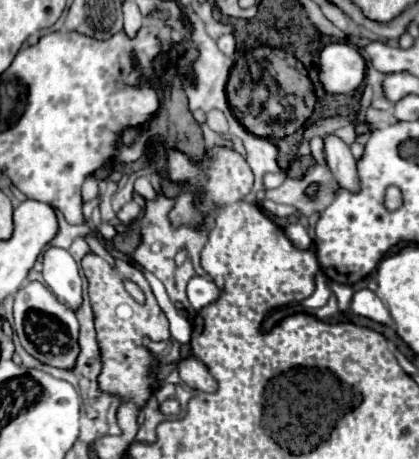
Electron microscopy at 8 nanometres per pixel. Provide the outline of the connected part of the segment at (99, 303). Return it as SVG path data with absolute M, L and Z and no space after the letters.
M94 253L84 255L82 271L88 279L88 297L94 311L96 339L102 353L98 389L102 393L122 399L122 405L118 407L118 425L122 429L122 437L128 437L128 441L132 443L136 437L136 415L146 405L150 395L154 395L154 391L160 387L152 373L154 367L160 367L160 361L152 351L144 347L142 341L144 337L150 337L152 341L170 339L168 319L156 299L154 303L136 303L134 297L124 289L124 279L120 277L120 271L116 267L110 267L102 257Z

